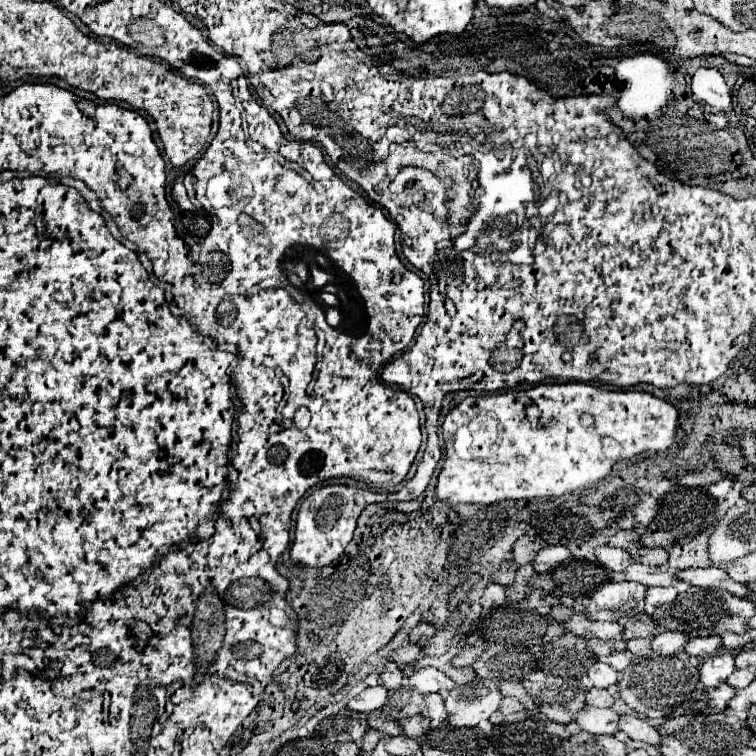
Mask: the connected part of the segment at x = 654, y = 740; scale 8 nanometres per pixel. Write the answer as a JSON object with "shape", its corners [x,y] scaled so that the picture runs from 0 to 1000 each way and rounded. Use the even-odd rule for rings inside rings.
{"shape":[[[824,947],[819,958],[821,958],[819,966],[832,971],[837,979],[851,979],[851,981],[858,981],[864,987],[874,984],[874,974],[869,971],[869,966],[856,952],[837,950],[837,947]]]}

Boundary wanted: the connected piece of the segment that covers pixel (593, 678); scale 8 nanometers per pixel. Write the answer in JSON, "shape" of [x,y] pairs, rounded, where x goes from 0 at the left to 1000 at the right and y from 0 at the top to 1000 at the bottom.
{"shape":[[[784,876],[784,881],[767,897],[769,905],[778,911],[782,910],[808,910],[819,899],[819,889],[811,886],[806,878]]]}

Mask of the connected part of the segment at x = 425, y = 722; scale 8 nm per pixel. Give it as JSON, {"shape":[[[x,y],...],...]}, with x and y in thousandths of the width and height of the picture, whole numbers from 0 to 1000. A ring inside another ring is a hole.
{"shape":[[[557,944],[533,952],[533,968],[536,968],[538,974],[544,974],[544,976],[560,974],[565,963],[567,963],[567,950],[562,950],[562,947],[557,947]]]}

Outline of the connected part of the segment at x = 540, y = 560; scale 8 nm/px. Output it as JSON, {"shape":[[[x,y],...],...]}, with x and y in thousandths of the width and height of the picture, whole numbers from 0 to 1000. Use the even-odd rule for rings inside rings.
{"shape":[[[721,722],[710,735],[708,735],[708,751],[710,757],[726,757],[745,746],[750,738],[755,738],[755,728],[747,722]]]}

